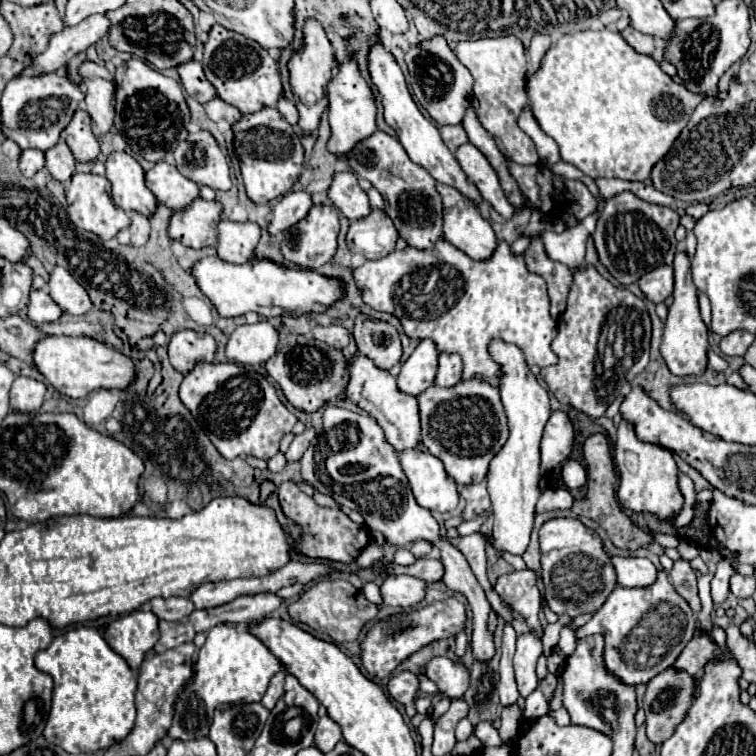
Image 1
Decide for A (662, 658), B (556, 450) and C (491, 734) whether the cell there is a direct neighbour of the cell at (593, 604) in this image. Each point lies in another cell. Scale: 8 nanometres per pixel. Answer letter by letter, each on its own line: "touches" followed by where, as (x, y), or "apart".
A: touches (605, 600)
B: apart
C: apart

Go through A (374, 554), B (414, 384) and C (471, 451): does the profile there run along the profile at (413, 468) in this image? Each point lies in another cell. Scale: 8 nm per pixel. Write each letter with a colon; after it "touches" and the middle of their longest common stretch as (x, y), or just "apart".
A: apart
B: apart
C: touches (441, 462)

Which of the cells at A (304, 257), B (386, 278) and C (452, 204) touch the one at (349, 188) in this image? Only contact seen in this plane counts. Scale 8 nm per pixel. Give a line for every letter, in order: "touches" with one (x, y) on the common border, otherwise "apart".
A: touches (337, 210)
B: apart
C: apart

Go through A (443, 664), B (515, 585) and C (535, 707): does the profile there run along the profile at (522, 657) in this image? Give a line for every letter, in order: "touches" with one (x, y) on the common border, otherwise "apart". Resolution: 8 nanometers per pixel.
A: apart
B: touches (535, 633)
C: touches (531, 692)

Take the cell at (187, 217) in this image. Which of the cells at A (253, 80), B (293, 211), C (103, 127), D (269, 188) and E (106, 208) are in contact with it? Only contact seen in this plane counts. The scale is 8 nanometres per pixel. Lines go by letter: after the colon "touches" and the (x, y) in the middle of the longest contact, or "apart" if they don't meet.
A: apart
B: apart
C: apart
D: apart
E: apart

